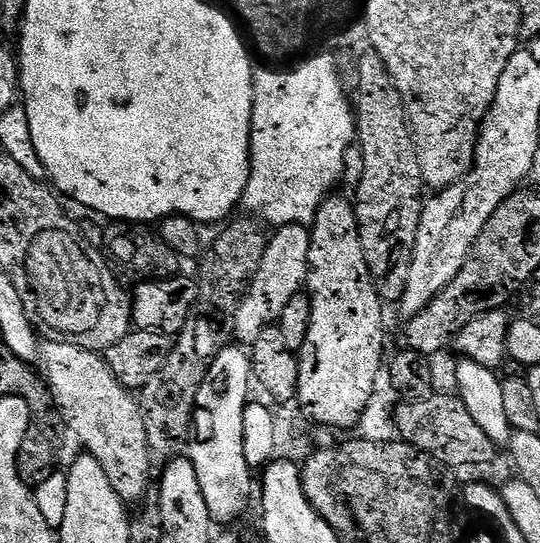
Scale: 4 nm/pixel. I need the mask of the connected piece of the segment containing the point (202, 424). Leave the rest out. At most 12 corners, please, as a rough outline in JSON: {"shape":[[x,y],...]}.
{"shape":[[249,352],[216,355],[196,395],[188,456],[208,515],[256,497],[244,457]]}

